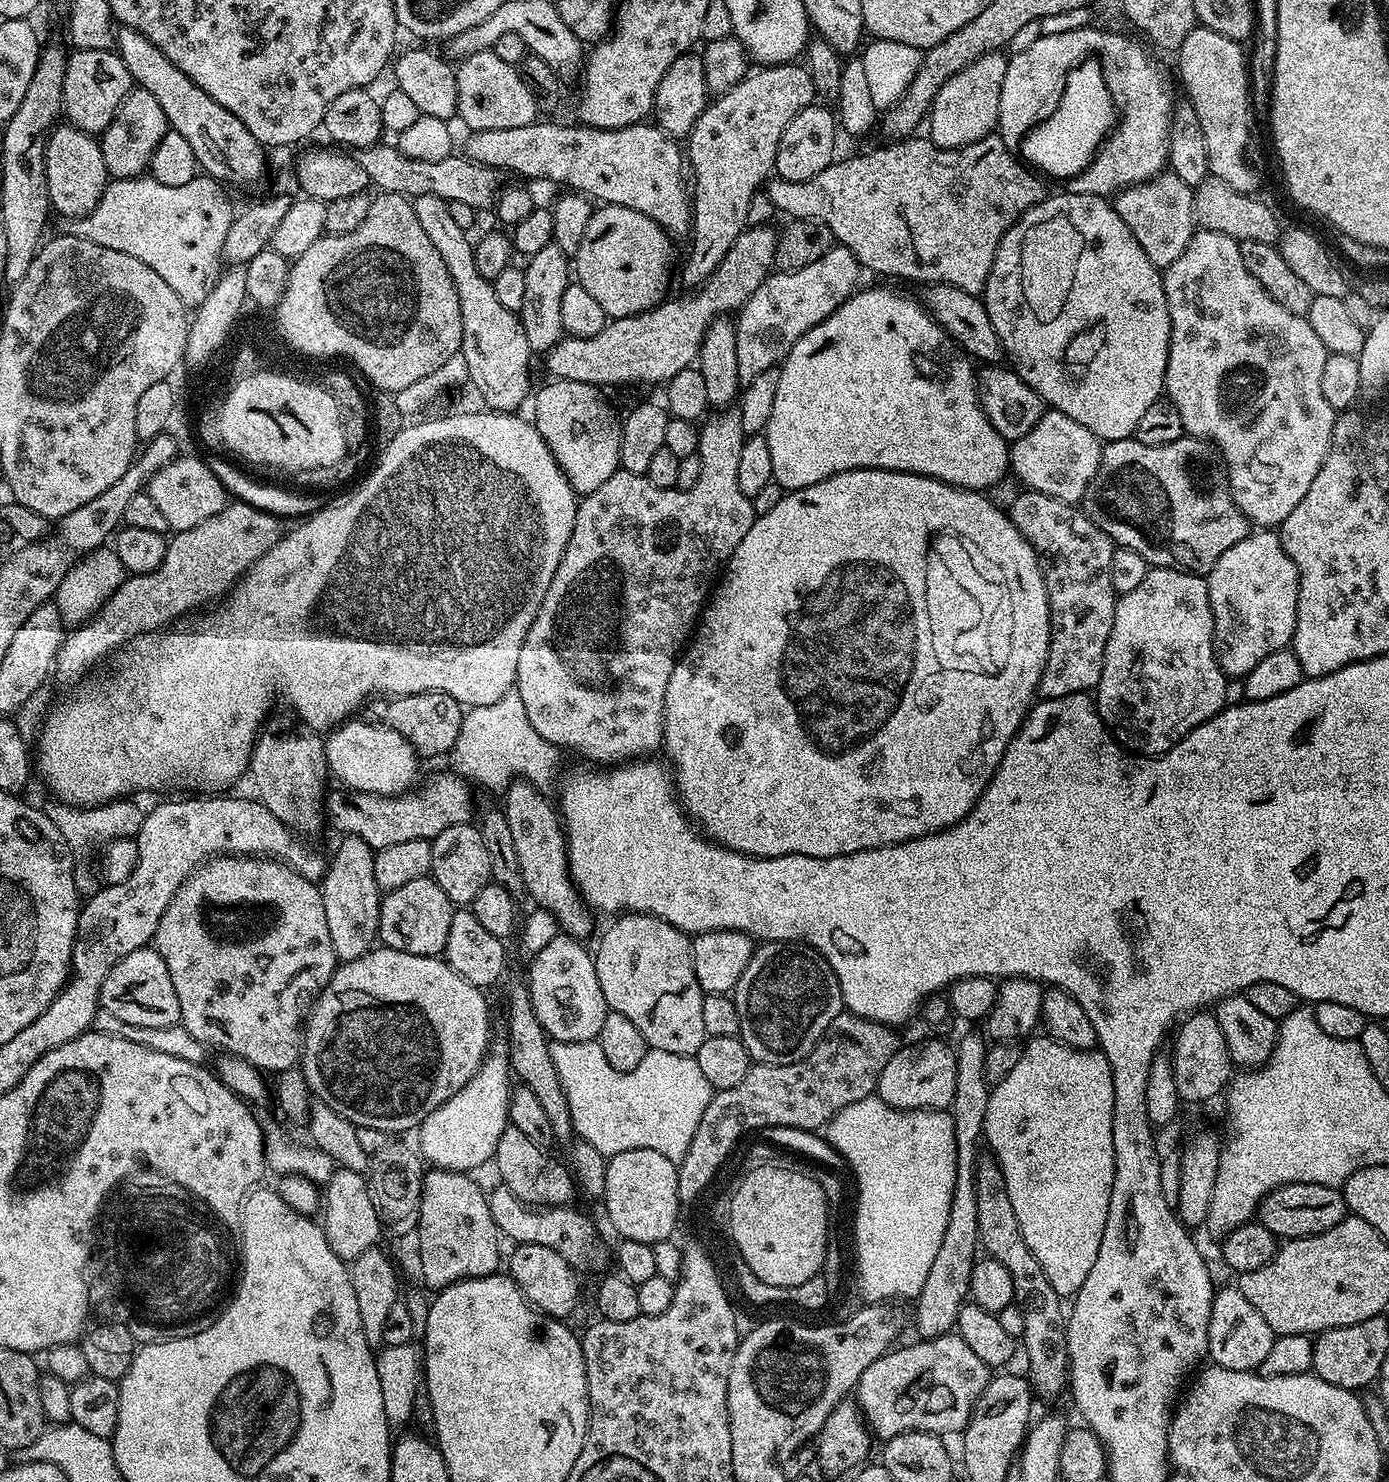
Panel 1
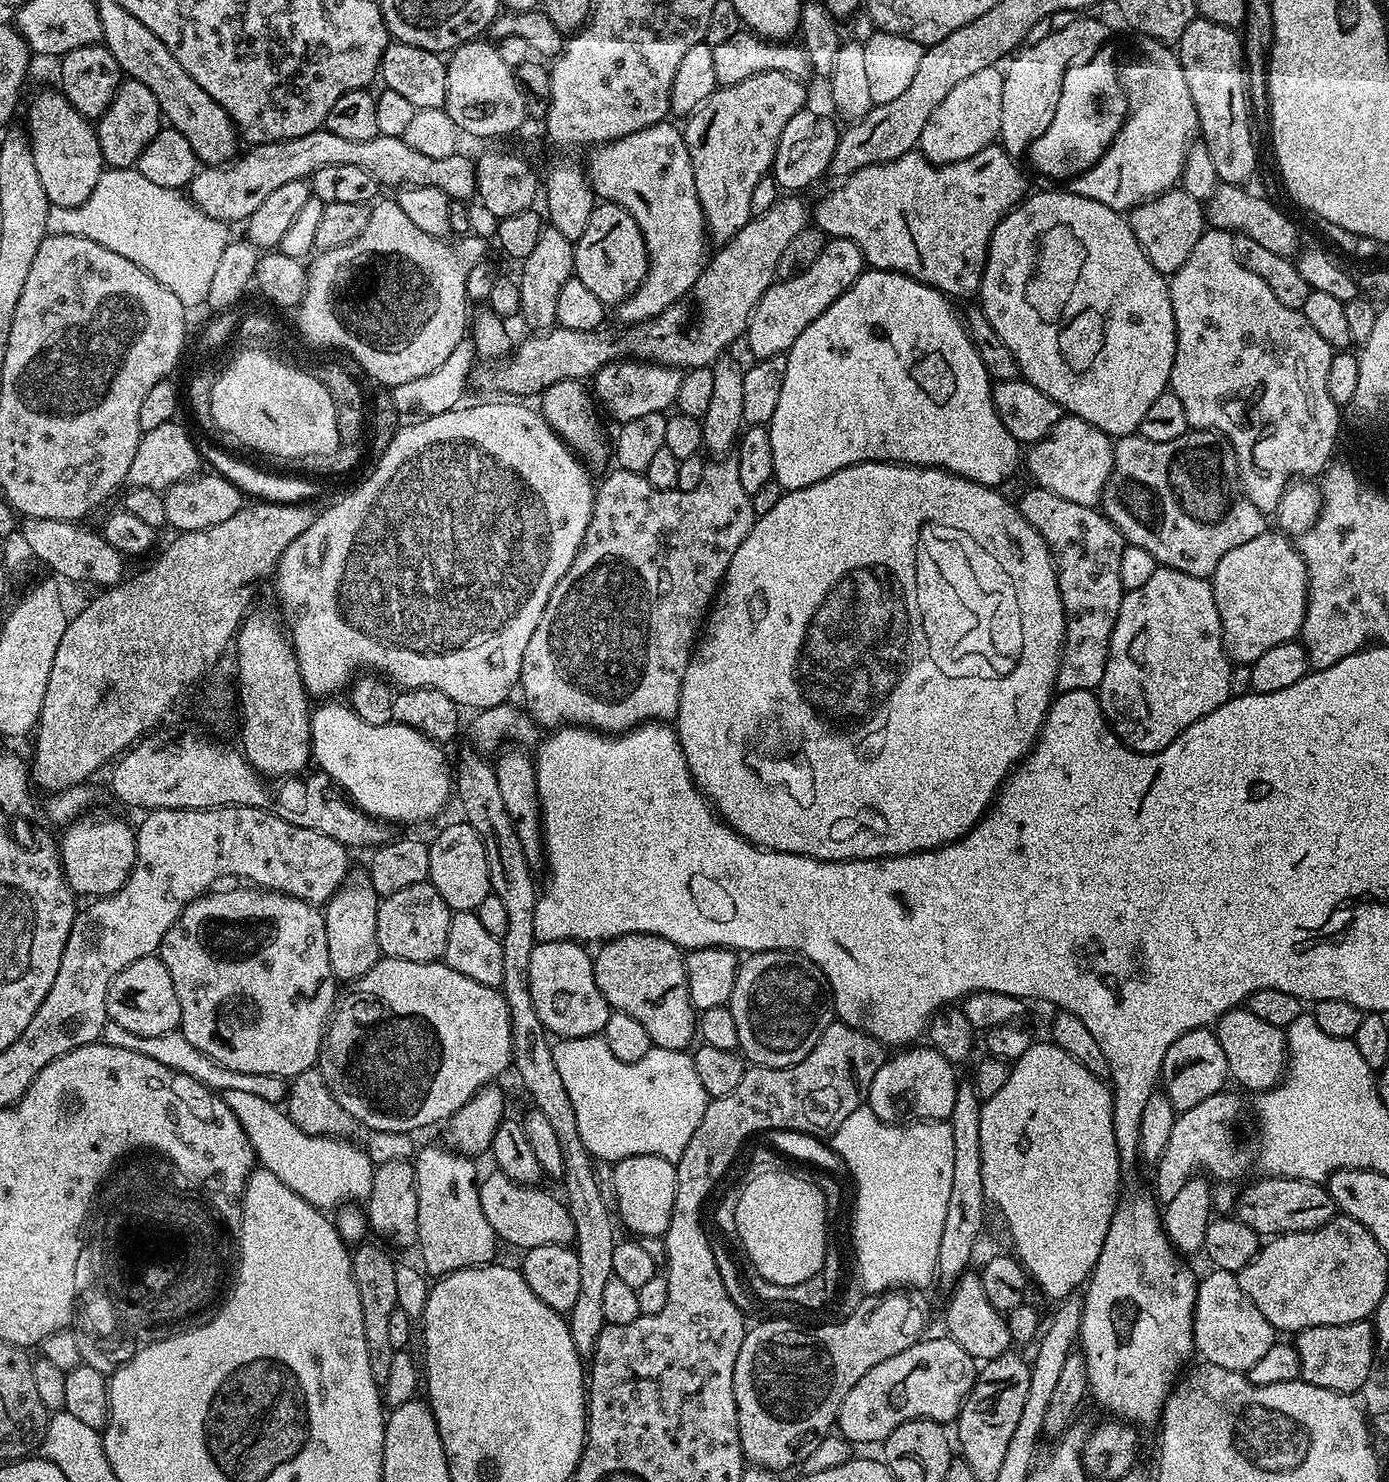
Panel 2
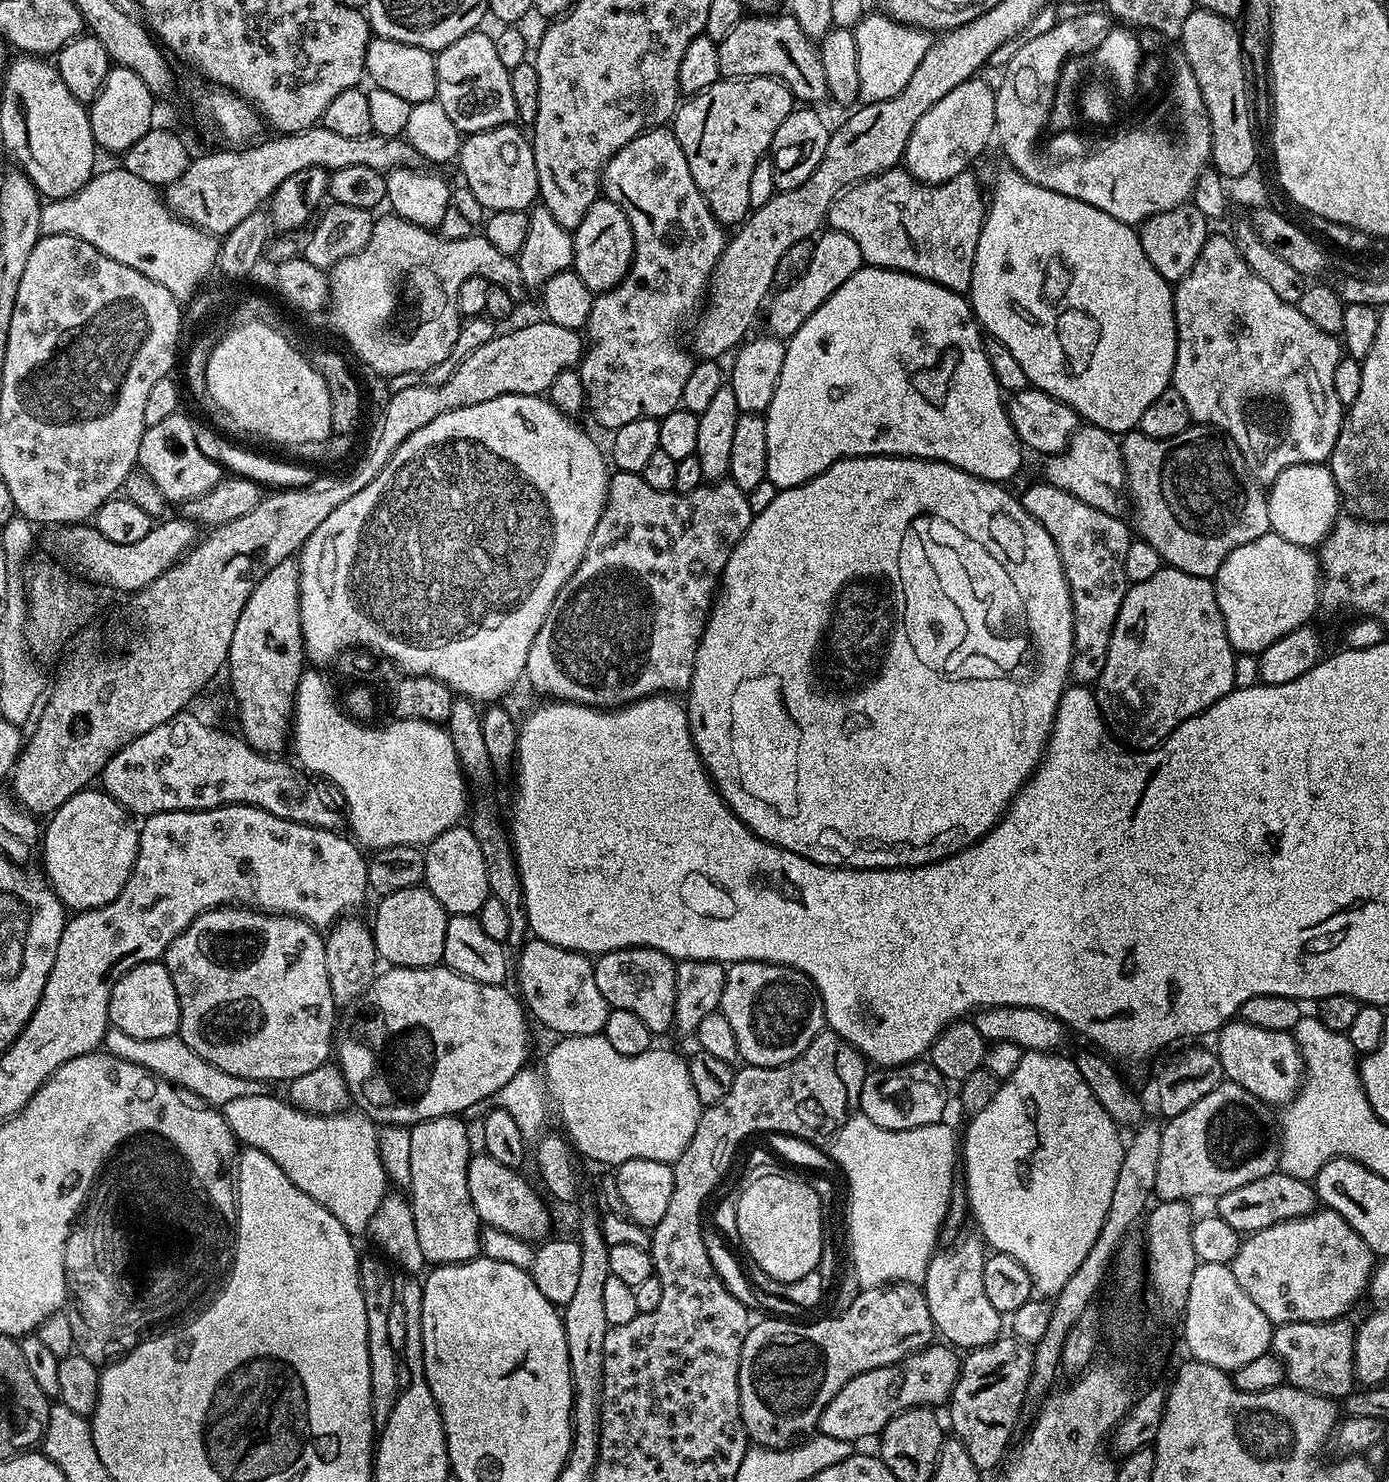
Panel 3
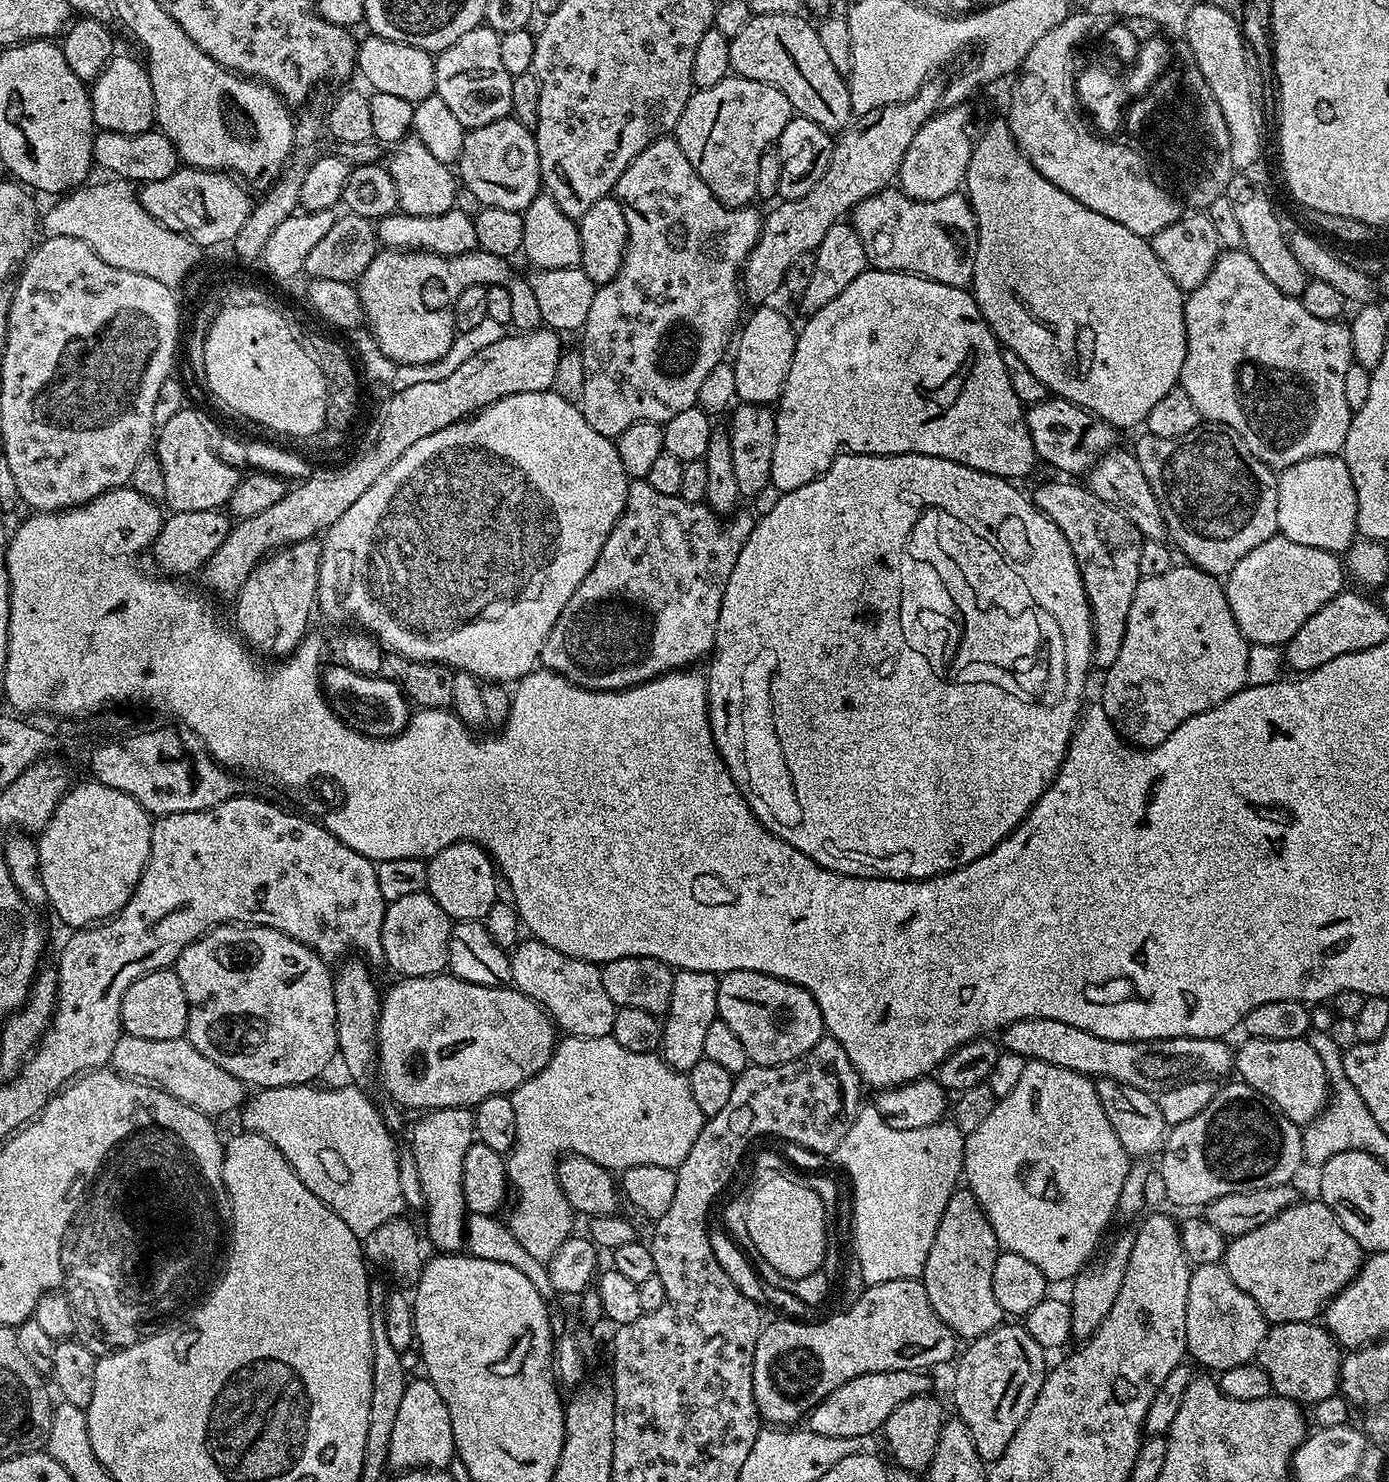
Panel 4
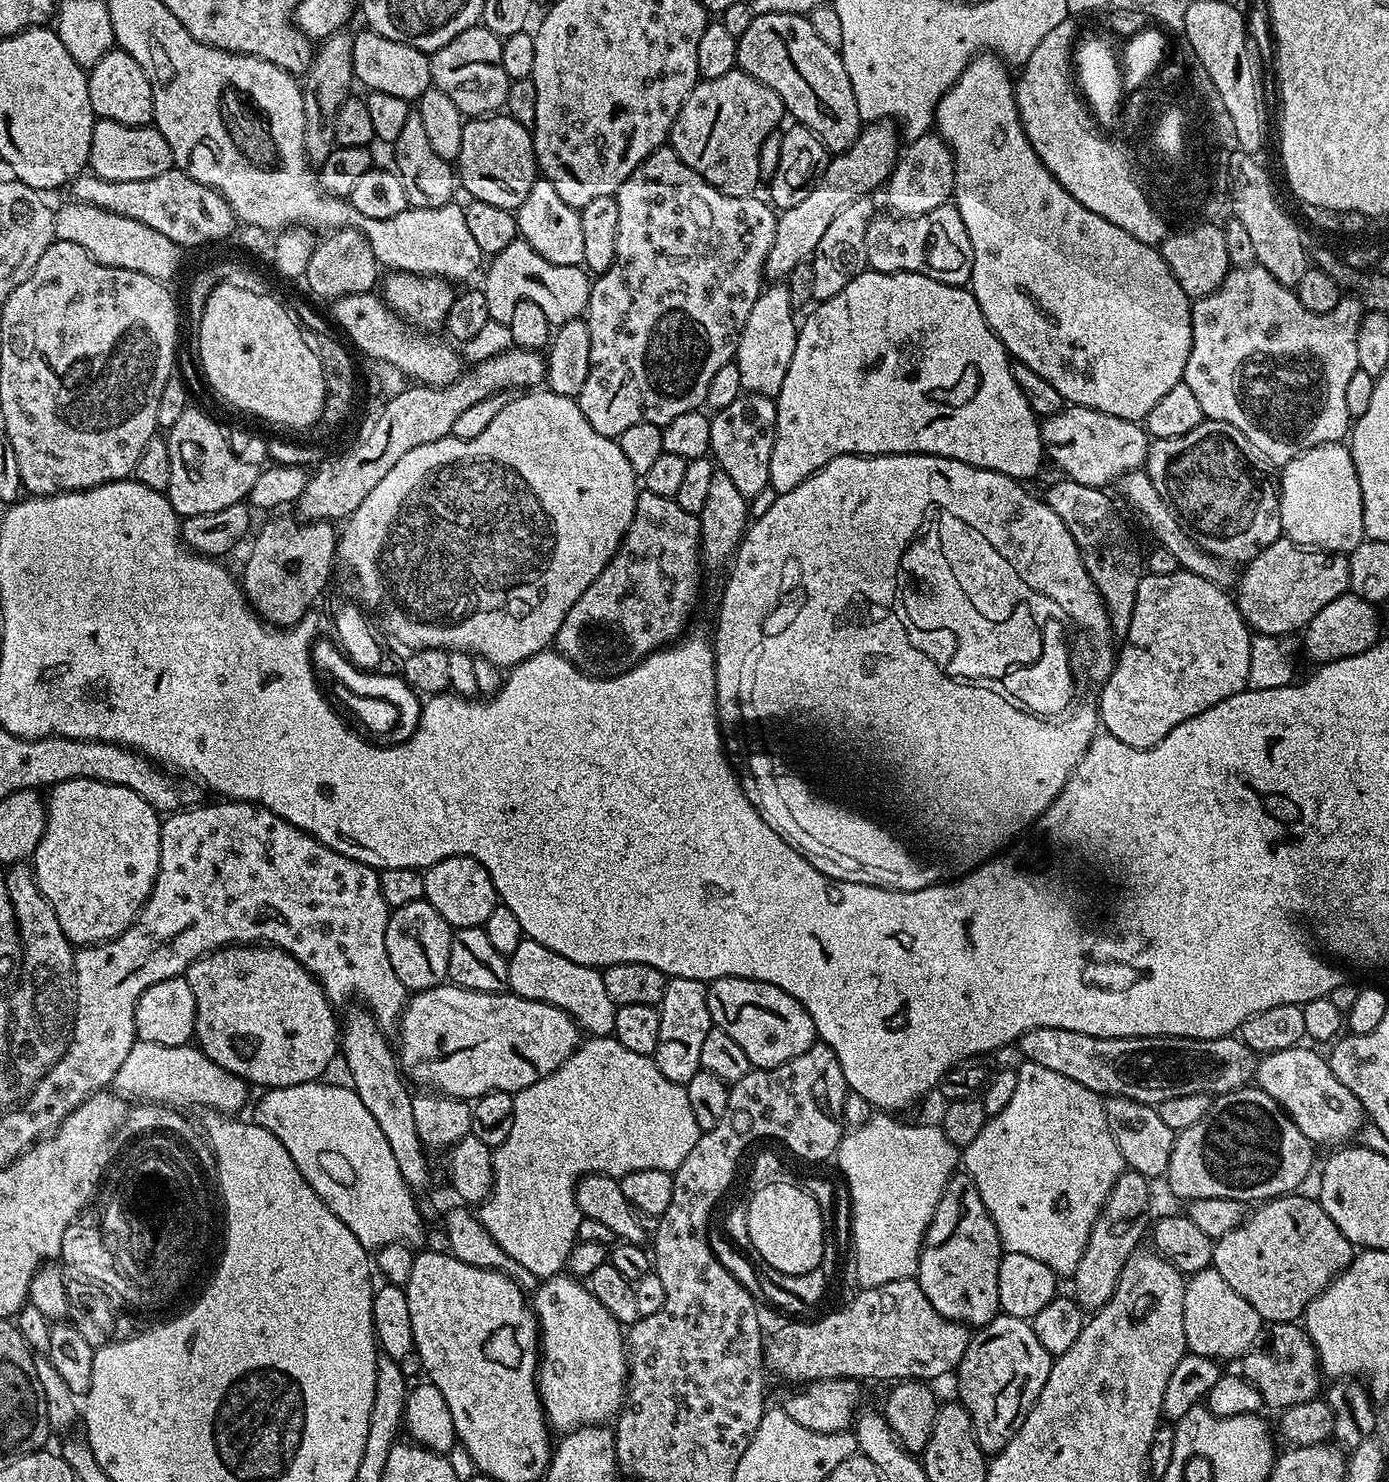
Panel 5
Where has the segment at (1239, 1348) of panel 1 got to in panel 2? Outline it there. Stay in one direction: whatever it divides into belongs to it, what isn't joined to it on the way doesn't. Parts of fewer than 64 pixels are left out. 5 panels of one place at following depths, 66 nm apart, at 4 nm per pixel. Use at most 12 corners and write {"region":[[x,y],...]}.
{"region":[[1221,1268],[1196,1286],[1195,1351],[1247,1373],[1278,1332]]}

